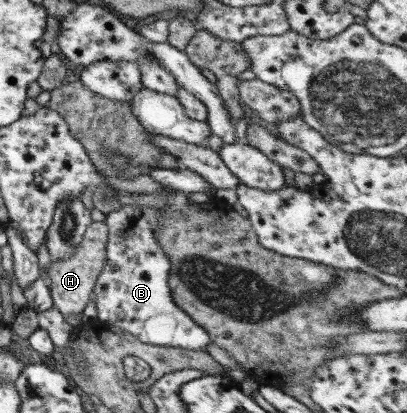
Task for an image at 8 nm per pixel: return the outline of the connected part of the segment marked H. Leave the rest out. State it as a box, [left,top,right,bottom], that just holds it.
[49,222,108,315]

